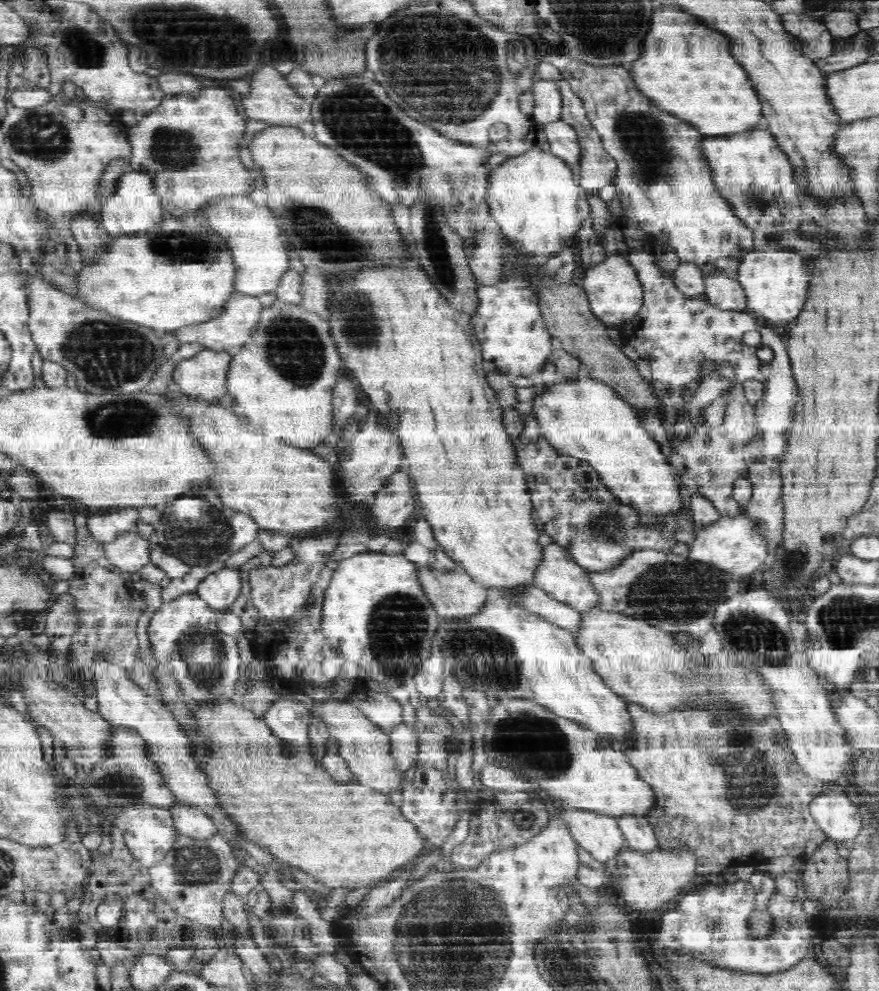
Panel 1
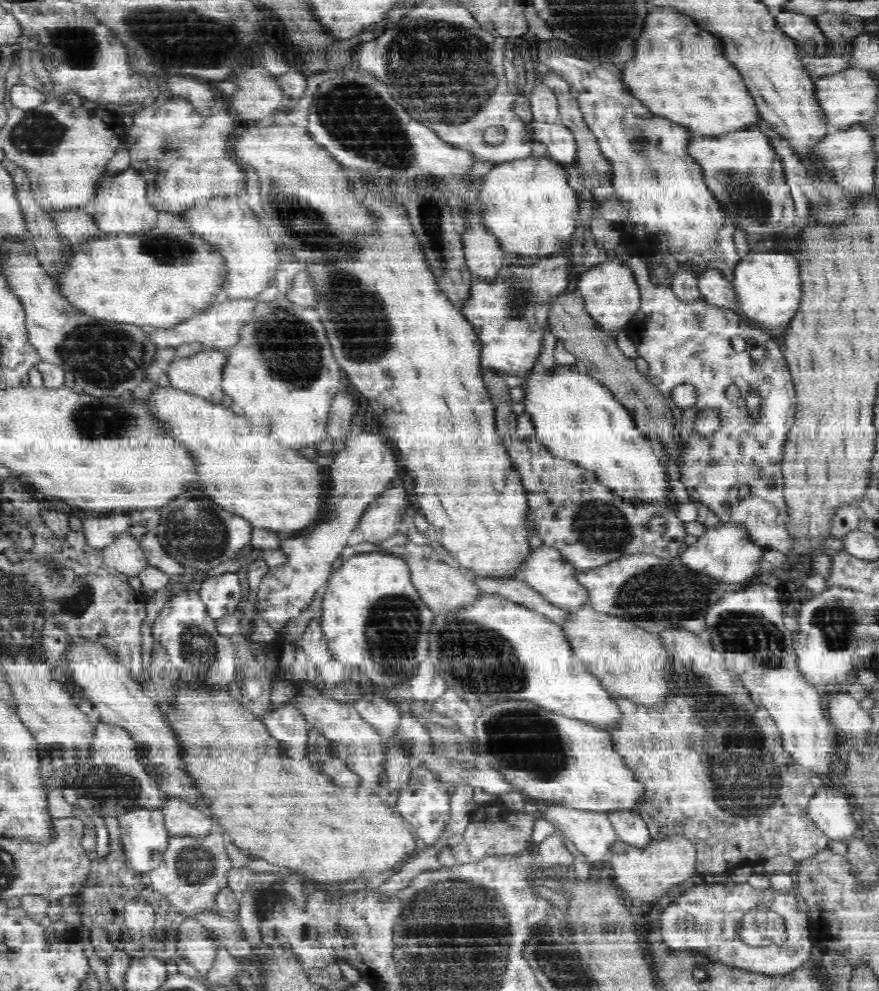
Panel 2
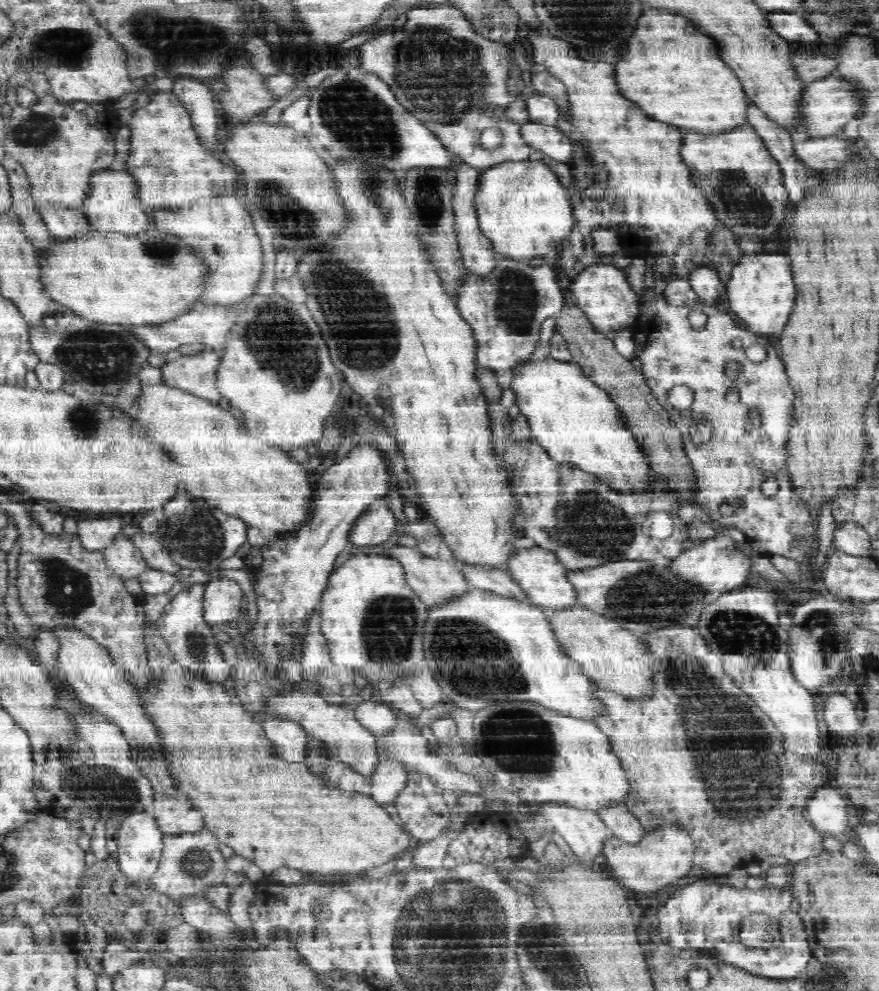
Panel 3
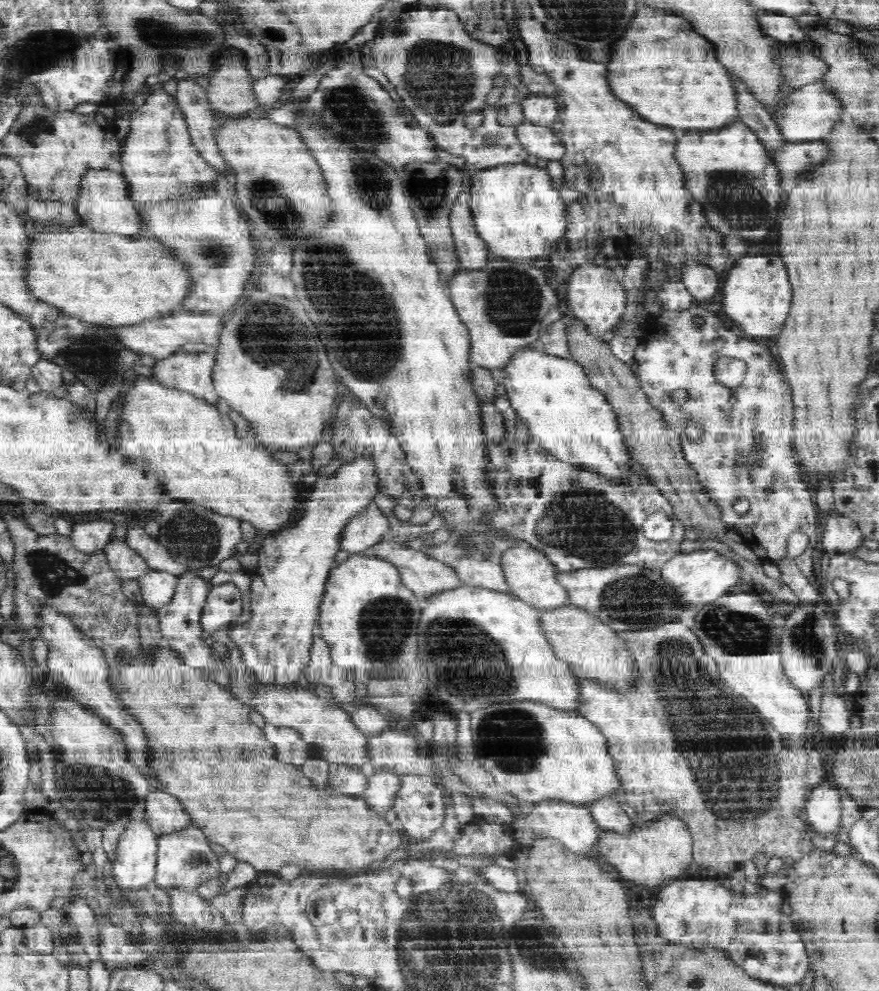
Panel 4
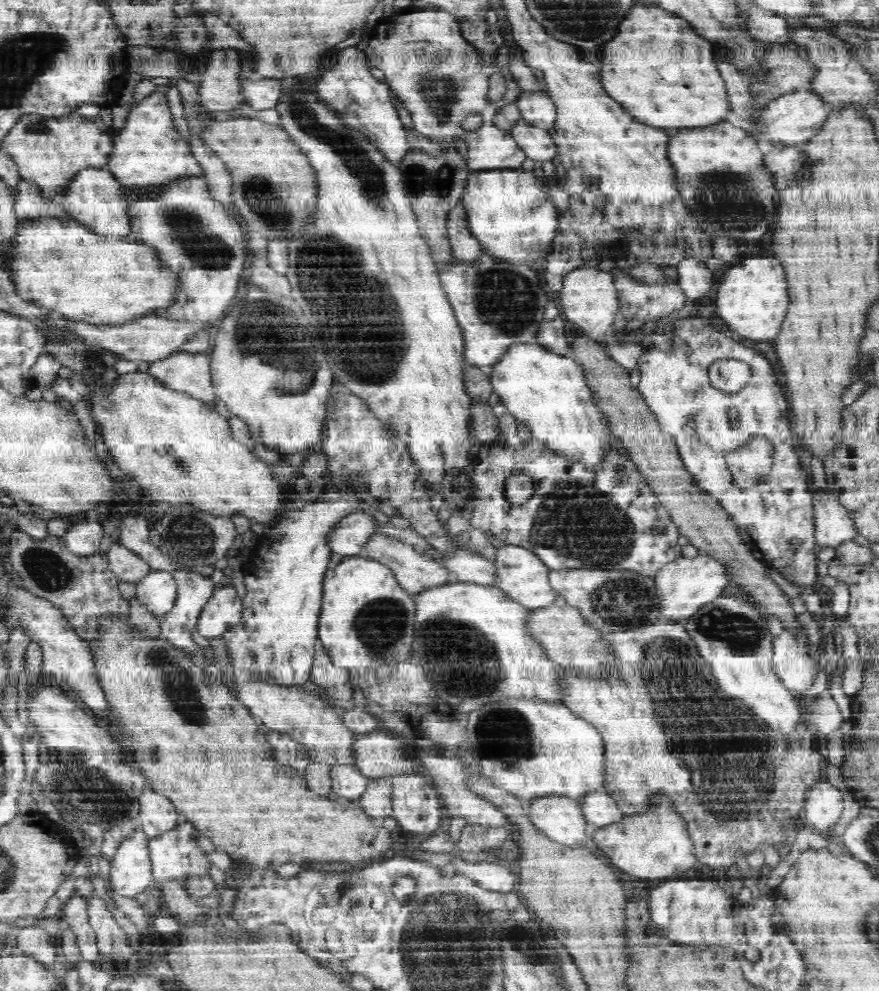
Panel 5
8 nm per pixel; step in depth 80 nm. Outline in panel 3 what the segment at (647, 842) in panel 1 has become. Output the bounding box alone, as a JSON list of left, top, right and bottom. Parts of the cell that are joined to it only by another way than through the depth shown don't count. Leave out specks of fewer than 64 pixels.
[599,806,648,844]

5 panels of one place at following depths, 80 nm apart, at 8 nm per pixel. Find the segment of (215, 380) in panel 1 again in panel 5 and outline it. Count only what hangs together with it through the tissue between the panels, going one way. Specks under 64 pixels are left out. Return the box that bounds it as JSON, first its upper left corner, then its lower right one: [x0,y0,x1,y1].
[148,350,217,405]

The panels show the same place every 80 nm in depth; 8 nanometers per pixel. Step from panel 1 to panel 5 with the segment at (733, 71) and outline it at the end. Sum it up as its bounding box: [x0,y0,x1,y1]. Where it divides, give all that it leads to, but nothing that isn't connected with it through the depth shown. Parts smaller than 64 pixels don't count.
[602,6,730,128]

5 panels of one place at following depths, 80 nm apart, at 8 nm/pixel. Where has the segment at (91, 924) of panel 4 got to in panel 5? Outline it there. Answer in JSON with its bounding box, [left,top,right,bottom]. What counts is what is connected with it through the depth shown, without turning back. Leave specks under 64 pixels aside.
[60,895,98,961]

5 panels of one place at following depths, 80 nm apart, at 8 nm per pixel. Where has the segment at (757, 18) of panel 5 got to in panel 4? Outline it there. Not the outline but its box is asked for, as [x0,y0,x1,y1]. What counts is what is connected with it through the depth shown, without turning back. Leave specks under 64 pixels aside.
[758,11,811,43]

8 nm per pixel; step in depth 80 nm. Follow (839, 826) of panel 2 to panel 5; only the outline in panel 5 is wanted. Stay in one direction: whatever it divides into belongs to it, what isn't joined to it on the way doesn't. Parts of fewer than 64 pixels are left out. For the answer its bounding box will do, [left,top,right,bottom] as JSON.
[802,782,842,835]

